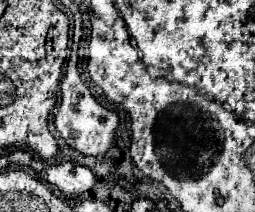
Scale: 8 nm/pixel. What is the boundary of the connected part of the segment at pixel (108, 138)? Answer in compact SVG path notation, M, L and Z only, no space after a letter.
M68 62L64 80L60 84L60 92L62 92L62 102L58 106L56 118L54 118L54 126L60 132L60 136L66 140L68 146L72 146L74 150L88 154L88 156L102 156L110 150L110 146L114 144L114 134L120 126L120 116L114 110L108 110L104 106L100 106L96 102L96 98L88 92L86 84L82 82L78 70L76 70L76 62Z

